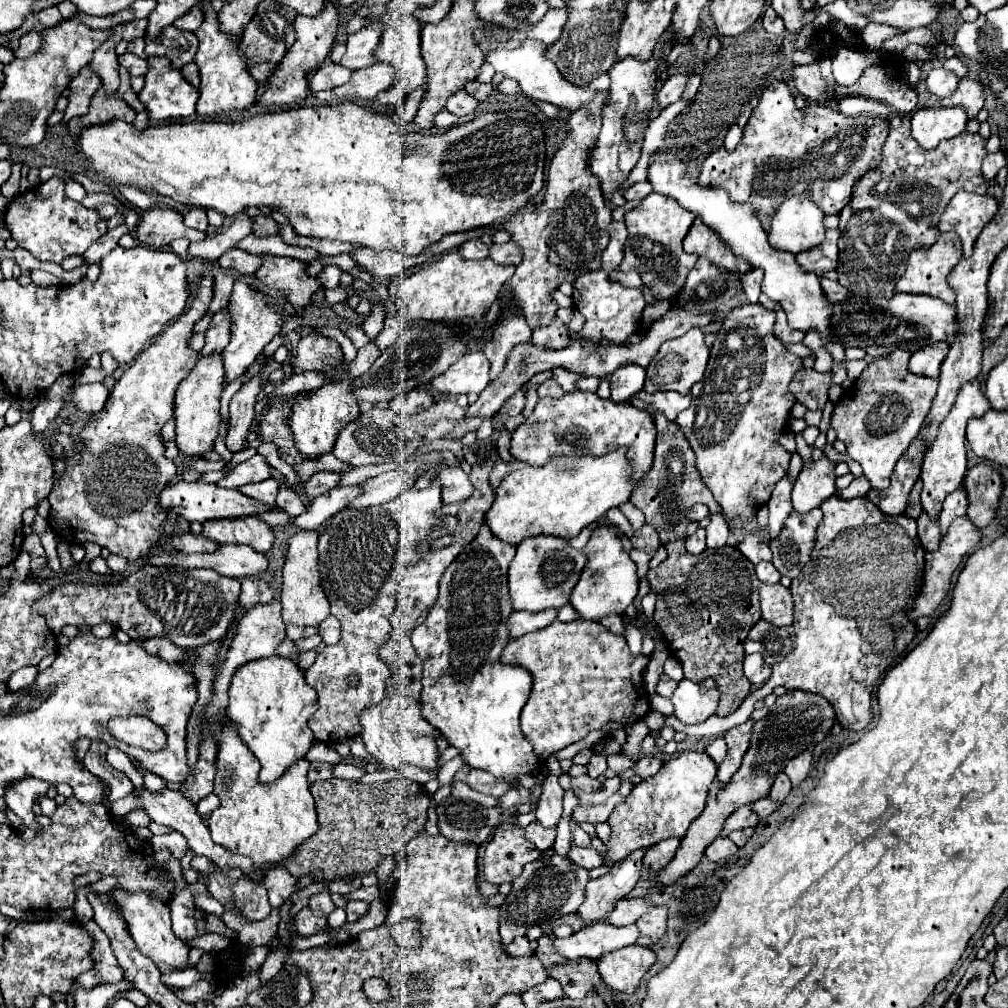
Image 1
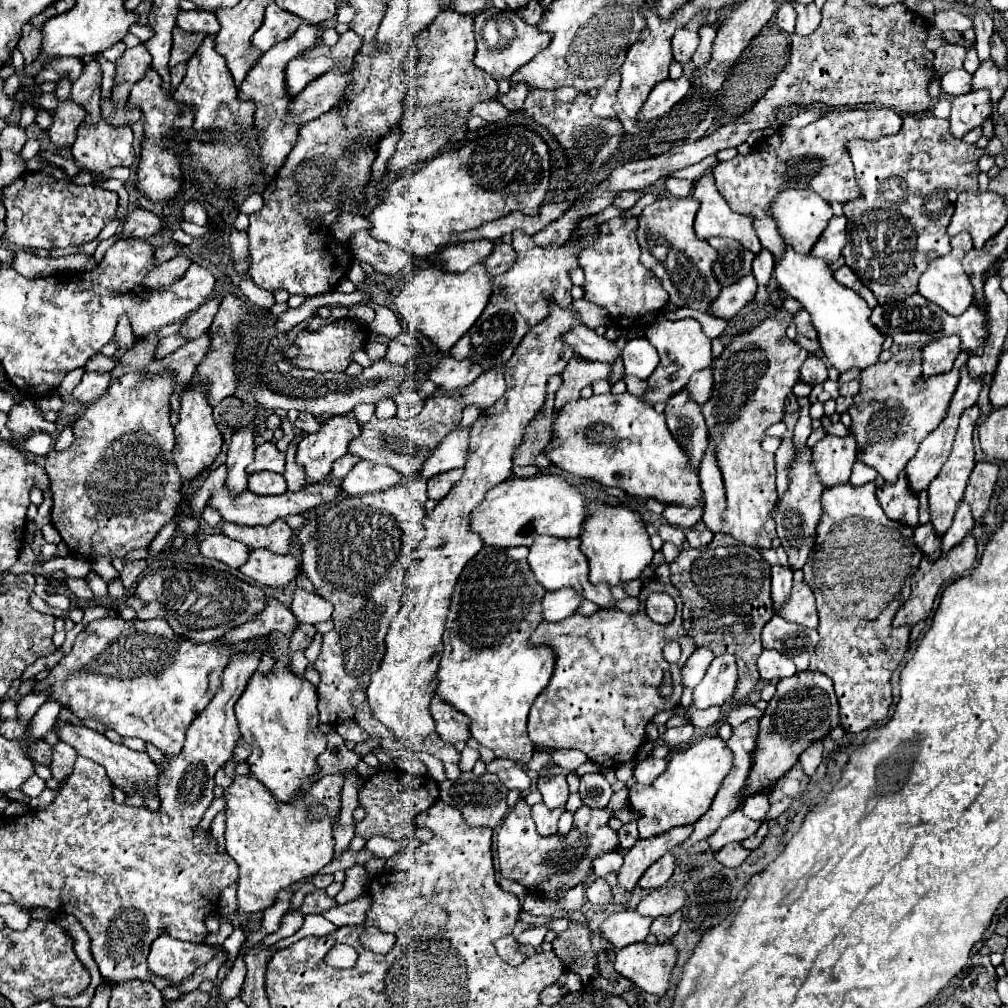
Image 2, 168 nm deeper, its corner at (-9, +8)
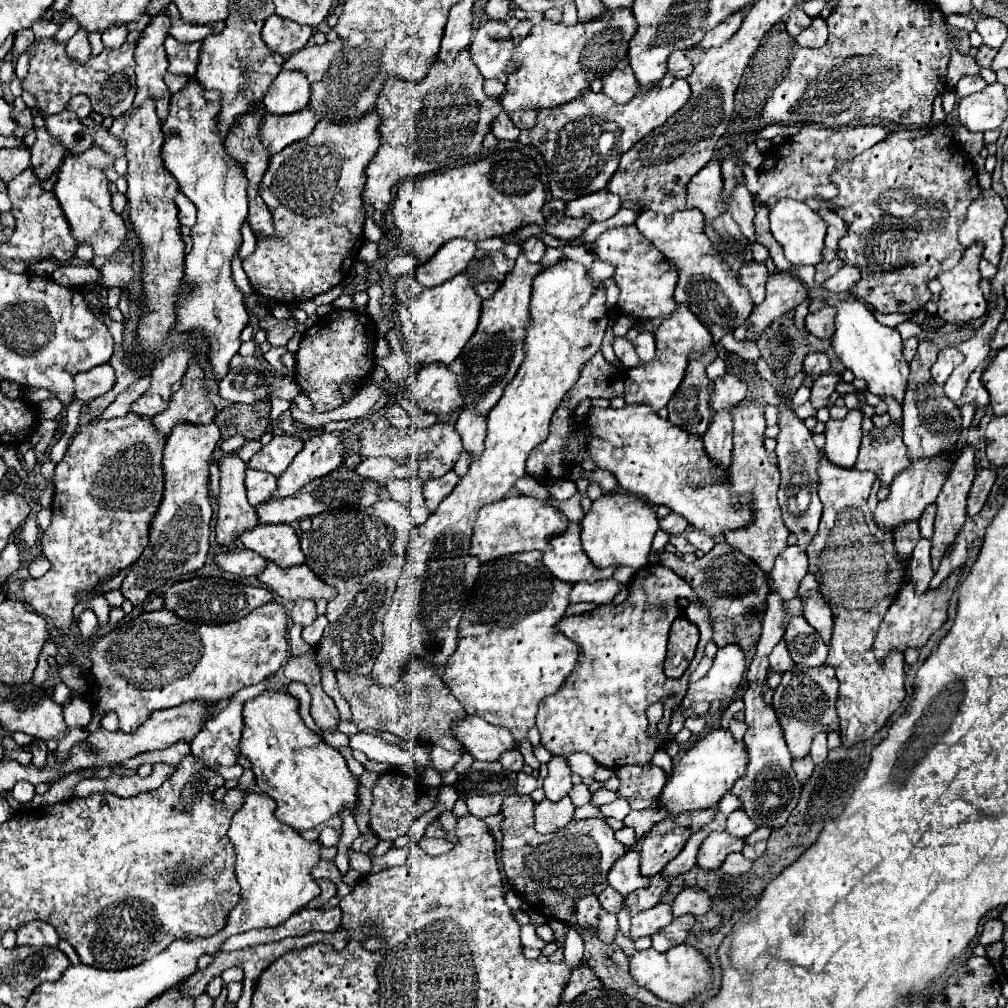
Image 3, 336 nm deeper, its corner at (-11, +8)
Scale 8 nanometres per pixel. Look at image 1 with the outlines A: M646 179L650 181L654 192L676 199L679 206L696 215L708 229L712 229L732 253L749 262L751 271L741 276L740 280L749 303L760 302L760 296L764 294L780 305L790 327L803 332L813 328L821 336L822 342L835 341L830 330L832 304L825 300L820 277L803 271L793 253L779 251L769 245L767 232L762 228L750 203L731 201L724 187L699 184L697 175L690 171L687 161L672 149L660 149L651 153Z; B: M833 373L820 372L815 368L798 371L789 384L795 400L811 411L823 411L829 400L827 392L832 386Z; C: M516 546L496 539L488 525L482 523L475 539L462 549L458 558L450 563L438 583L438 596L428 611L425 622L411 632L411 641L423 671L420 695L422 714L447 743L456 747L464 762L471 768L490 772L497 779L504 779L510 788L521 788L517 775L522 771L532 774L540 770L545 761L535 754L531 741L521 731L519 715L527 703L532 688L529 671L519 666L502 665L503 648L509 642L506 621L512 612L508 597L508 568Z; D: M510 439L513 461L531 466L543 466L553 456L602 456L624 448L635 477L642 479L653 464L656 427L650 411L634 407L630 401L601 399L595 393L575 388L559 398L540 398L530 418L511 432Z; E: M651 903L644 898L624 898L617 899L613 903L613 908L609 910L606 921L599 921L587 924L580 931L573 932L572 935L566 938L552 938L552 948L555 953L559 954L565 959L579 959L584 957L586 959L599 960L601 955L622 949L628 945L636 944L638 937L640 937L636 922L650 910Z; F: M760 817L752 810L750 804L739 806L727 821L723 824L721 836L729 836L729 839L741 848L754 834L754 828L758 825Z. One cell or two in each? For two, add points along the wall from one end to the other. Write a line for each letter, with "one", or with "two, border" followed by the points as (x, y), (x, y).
A: two, border (752, 268), (759, 268), (763, 272), (762, 293)
B: one
C: one
D: one
E: two, border (605, 922), (610, 922), (616, 926), (635, 924)
F: two, border (753, 828), (748, 826), (744, 829), (735, 829), (729, 836)

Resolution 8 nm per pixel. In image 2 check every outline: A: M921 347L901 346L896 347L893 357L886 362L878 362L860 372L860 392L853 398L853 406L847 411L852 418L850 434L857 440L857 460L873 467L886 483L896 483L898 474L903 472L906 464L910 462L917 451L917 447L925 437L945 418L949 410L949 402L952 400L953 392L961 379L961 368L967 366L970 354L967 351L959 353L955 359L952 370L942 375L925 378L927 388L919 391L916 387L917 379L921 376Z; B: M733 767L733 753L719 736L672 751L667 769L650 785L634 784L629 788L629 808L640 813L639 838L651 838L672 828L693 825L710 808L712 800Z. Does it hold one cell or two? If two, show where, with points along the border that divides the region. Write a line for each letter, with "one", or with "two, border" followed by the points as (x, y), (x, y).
A: one
B: one

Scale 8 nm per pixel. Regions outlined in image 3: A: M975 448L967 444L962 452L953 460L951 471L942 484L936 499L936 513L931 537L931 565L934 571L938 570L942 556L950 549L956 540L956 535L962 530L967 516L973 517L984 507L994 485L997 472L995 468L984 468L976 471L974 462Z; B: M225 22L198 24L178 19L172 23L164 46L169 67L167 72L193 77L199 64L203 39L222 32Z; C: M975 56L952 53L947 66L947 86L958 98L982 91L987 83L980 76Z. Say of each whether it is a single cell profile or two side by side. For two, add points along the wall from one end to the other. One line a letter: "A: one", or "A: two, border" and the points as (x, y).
A: two, border (977, 472), (972, 479), (966, 498), (965, 510), (967, 515)
B: two, border (169, 35), (171, 34), (181, 42), (193, 42), (195, 40), (201, 42)
C: two, border (979, 74), (963, 76), (952, 88)

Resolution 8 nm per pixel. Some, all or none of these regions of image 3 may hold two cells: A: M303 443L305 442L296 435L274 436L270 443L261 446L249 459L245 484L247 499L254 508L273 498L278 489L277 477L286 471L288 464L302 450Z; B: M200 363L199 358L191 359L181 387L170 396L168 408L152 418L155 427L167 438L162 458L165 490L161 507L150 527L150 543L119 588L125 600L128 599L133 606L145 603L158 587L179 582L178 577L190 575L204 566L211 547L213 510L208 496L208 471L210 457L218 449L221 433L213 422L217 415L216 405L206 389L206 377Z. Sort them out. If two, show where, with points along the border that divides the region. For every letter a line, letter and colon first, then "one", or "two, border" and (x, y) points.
A: two, border (248, 467), (266, 470), (276, 477)
B: two, border (212, 422), (197, 424), (191, 421), (180, 421), (171, 429), (167, 438)

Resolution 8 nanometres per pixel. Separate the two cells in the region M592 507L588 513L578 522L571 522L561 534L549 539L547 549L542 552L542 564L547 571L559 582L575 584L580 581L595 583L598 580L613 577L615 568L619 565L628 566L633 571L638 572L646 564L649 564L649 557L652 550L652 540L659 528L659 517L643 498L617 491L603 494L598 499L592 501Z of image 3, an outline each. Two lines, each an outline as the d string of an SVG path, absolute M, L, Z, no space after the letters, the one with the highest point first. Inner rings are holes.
M617 491L603 494L592 501L592 507L580 521L581 545L594 568L628 566L638 572L646 564L652 550L652 540L659 528L659 517L643 498Z
M571 522L566 531L549 539L547 549L542 552L543 567L559 582L570 584L612 578L615 567L594 568L582 548L580 532L580 522Z

